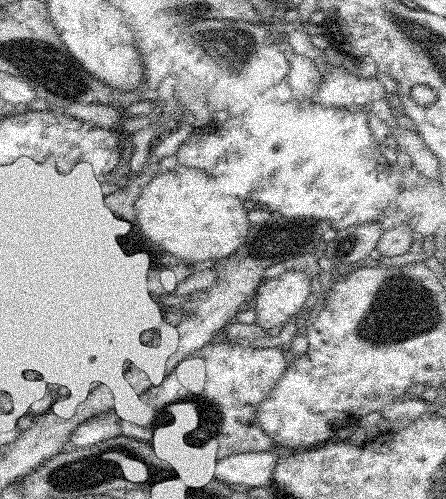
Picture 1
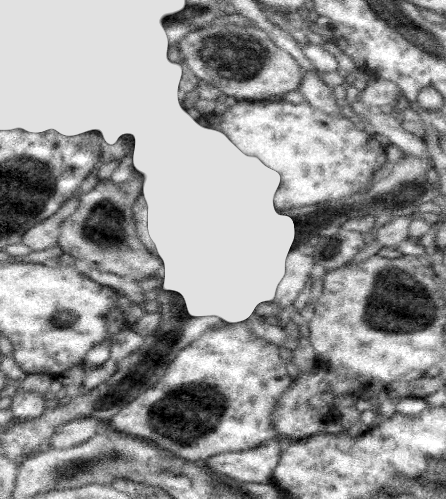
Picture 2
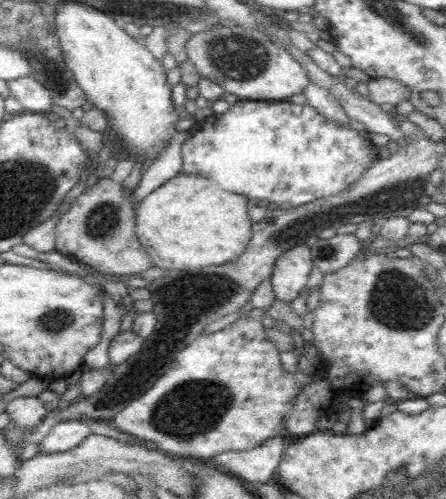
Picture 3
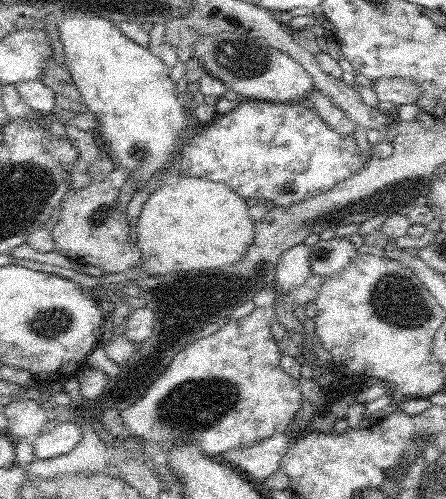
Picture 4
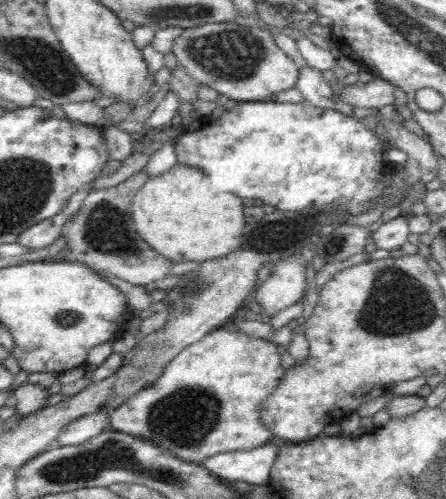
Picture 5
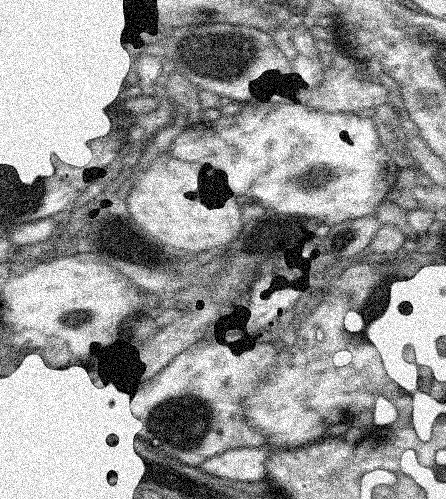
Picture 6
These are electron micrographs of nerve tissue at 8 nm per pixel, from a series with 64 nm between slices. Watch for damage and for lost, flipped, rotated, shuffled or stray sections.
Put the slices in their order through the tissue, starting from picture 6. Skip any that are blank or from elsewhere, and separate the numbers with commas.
6, 1, 5, 2, 3, 4

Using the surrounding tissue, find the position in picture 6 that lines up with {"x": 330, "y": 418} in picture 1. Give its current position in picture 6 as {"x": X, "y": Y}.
{"x": 324, "y": 413}

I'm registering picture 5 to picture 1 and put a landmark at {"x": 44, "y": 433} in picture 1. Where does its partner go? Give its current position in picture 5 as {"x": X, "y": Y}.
{"x": 38, "y": 428}

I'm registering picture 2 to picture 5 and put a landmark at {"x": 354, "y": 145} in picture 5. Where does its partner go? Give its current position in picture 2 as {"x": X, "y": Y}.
{"x": 354, "y": 145}

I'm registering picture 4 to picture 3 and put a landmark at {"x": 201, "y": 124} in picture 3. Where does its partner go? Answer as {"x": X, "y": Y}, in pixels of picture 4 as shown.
{"x": 201, "y": 124}

